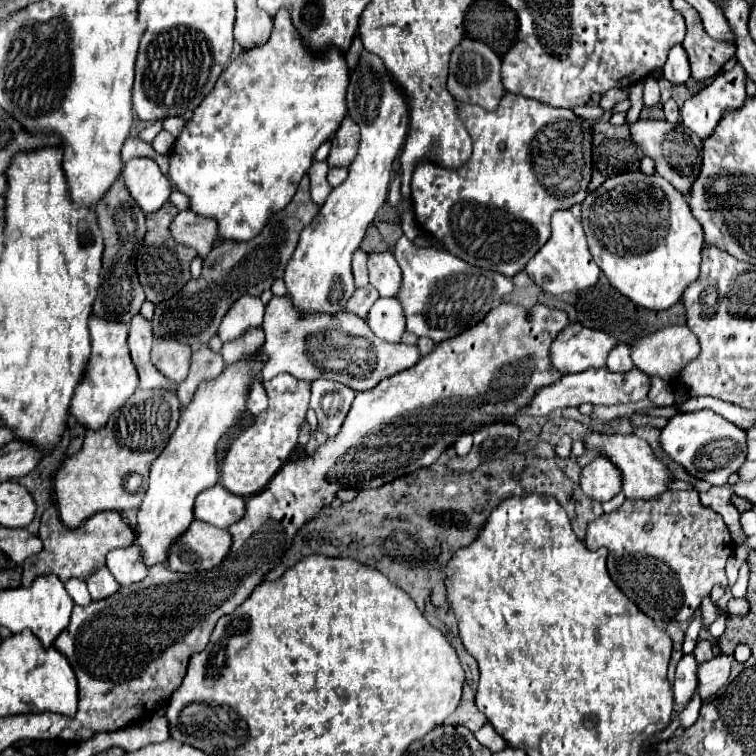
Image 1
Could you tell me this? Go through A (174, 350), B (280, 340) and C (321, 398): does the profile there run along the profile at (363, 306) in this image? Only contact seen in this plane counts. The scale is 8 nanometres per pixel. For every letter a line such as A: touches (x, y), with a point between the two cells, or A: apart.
A: apart
B: touches (355, 314)
C: apart

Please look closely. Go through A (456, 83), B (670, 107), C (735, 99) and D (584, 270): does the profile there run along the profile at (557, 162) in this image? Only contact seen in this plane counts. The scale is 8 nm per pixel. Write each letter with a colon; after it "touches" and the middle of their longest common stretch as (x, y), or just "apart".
A: touches (482, 106)
B: apart
C: apart
D: touches (547, 239)

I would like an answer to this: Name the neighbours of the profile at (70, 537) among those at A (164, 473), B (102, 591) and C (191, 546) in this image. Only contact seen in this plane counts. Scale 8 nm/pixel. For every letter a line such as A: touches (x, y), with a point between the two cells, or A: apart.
A: touches (134, 535)
B: touches (95, 572)
C: apart

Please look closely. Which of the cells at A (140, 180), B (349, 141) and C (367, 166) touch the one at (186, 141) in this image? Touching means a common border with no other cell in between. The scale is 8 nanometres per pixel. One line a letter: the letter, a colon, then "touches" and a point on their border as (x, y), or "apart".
A: touches (168, 182)
B: touches (339, 126)
C: touches (346, 93)

